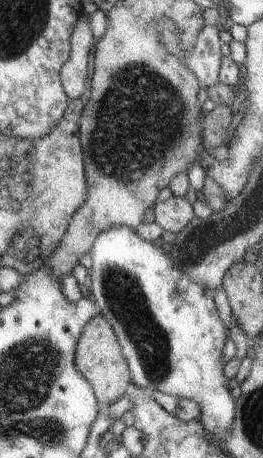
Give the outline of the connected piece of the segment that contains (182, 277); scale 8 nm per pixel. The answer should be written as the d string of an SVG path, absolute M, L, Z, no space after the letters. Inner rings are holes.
M110 226L108 230L100 232L94 242L92 242L92 248L87 253L92 261L92 266L87 270L87 274L90 275L90 293L93 297L94 303L96 303L99 309L99 314L108 322L110 328L118 340L122 356L128 366L128 371L131 376L131 384L136 387L141 387L150 391L156 391L165 393L166 395L174 395L178 399L194 400L198 406L200 406L199 422L202 424L203 429L206 432L210 432L212 436L217 436L218 440L224 441L224 438L228 436L228 426L232 424L232 418L234 418L234 401L227 388L228 378L224 377L226 373L224 371L224 360L222 360L222 347L228 340L227 326L224 326L220 316L218 316L218 310L214 306L213 294L214 290L204 288L202 284L196 284L192 282L182 270L178 270L175 266L172 266L170 258L161 252L158 242L146 242L137 236L135 231L130 228L124 228L124 226Z

